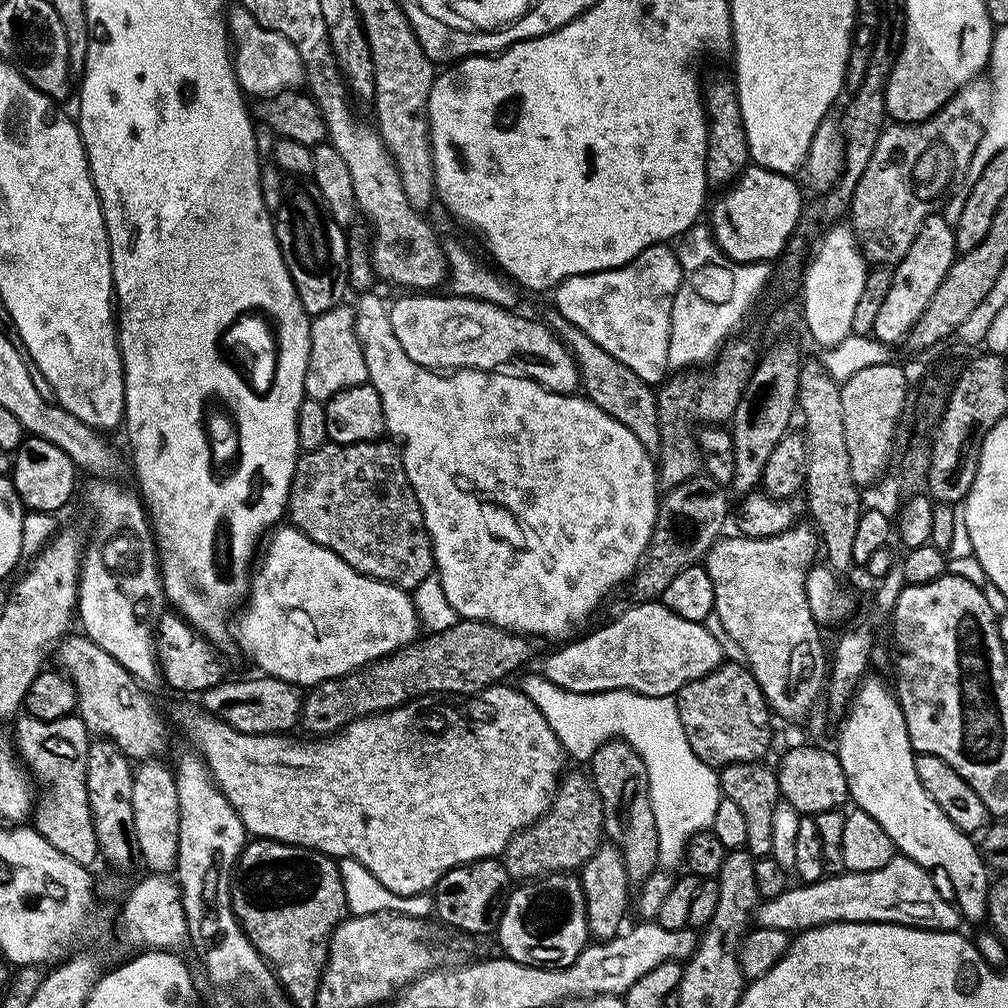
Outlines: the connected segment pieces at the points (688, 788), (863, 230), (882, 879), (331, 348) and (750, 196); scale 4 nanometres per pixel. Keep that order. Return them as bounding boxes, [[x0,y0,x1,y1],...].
[[518,674,722,869],[850,82,991,265],[782,855,962,932],[304,302,370,402],[712,166,804,264]]

